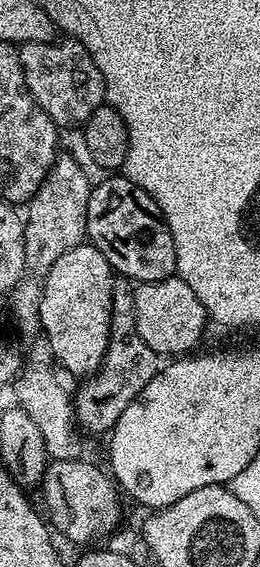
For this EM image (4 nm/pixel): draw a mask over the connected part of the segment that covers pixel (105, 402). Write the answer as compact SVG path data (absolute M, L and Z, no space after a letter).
M117 280L112 287L112 322L104 362L94 375L81 384L85 385L74 393L74 416L77 426L85 434L107 434L118 423L122 411L130 407L142 387L146 387L146 383L150 383L150 379L154 379L154 375L160 372L161 368L161 358L153 349L146 347L142 335L138 335L138 319L134 319L133 286L127 280Z

